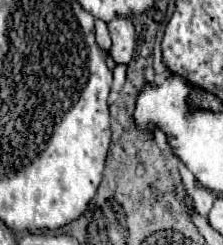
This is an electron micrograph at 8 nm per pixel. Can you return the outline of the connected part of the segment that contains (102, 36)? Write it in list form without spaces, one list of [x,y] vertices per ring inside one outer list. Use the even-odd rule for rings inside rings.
[[[95,20],[95,36],[97,36],[97,44],[99,44],[103,50],[109,50],[111,38],[109,38],[107,24],[105,24],[103,20]]]

